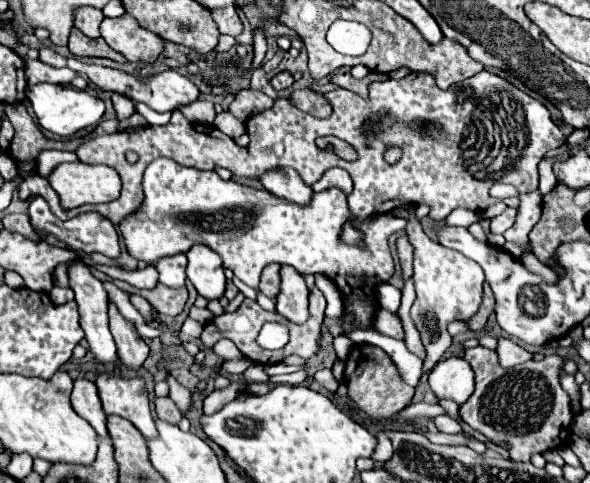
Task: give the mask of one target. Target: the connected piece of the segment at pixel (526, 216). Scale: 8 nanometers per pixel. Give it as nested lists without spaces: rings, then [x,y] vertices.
[[[538,191],[520,197],[516,221],[514,221],[514,225],[504,233],[506,241],[514,241],[516,245],[524,247],[524,249],[526,249],[524,253],[526,253],[526,255],[530,255],[530,251],[528,251],[528,233],[532,231],[532,227],[534,227],[536,221],[540,219],[540,213],[542,213],[542,195],[540,195]]]

